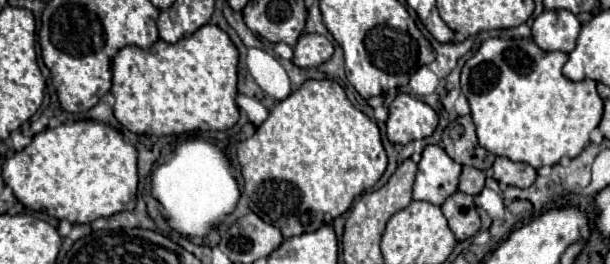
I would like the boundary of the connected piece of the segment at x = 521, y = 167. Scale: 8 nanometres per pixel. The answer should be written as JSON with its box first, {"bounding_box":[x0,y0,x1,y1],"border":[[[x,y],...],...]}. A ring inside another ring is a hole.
{"bounding_box":[492,156,536,188],"border":[[[504,156],[496,158],[492,170],[494,170],[494,180],[498,180],[500,184],[508,184],[508,186],[528,188],[536,180],[536,170],[530,164],[512,162]]]}

